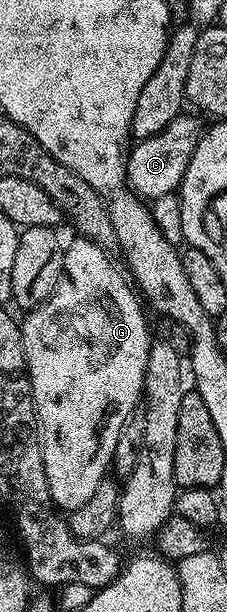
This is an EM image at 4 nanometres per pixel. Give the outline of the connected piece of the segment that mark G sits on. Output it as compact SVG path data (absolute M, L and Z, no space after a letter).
M75 238L71 245L68 243L63 250L63 274L66 283L71 283L71 288L66 288L66 286L56 288L55 293L44 304L30 309L24 315L27 317L22 317L21 320L23 341L25 342L25 375L31 381L31 397L35 400L35 412L39 415L39 439L43 441L43 461L51 491L51 503L67 514L76 512L81 506L85 506L85 502L89 502L89 498L93 498L93 490L97 490L97 486L108 475L109 469L112 467L113 450L117 450L117 438L121 434L121 426L125 426L125 418L129 418L131 411L140 407L147 359L153 343L153 337L147 333L147 316L143 313L142 308L144 305L141 303L136 289L129 283L128 277L126 275L123 277L119 273L118 266L111 261L111 255L112 253L108 249L101 247L94 240Z

